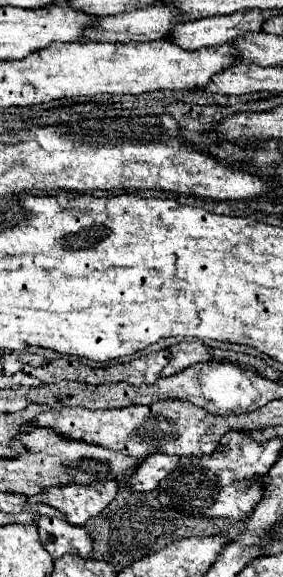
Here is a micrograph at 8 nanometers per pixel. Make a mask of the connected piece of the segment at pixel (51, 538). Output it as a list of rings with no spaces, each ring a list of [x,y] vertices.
[[[39,517],[37,525],[41,543],[53,559],[61,559],[67,553],[85,559],[91,557],[91,537],[83,527],[73,527],[57,517]]]

